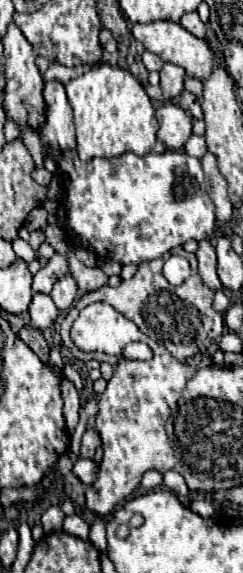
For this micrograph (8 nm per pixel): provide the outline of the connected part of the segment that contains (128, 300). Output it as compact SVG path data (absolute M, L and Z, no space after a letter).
M177 247L170 251L171 254L176 254L181 257L185 257L189 263L191 263L191 277L187 281L183 281L181 287L173 287L167 283L167 279L163 277L161 273L161 267L163 267L163 259L153 259L153 261L143 261L137 269L137 273L127 279L127 281L121 281L119 287L111 287L111 285L105 285L97 291L91 291L91 293L85 293L77 303L75 307L67 313L67 317L63 319L61 323L61 339L65 343L65 347L69 347L69 351L81 359L81 361L89 361L89 359L97 359L97 361L109 361L105 353L85 353L81 349L75 347L75 343L71 341L69 337L69 329L71 329L71 323L77 319L79 311L91 303L109 303L111 307L115 307L119 313L123 313L127 319L135 321L135 325L147 333L147 337L159 341L161 345L165 345L165 349L179 361L189 361L193 355L197 353L203 353L207 349L207 345L213 343L213 339L217 339L221 335L221 329L223 329L223 323L221 323L221 313L215 311L213 307L213 291L209 287L203 285L195 265L197 265L197 259L193 253L185 253L183 247Z

